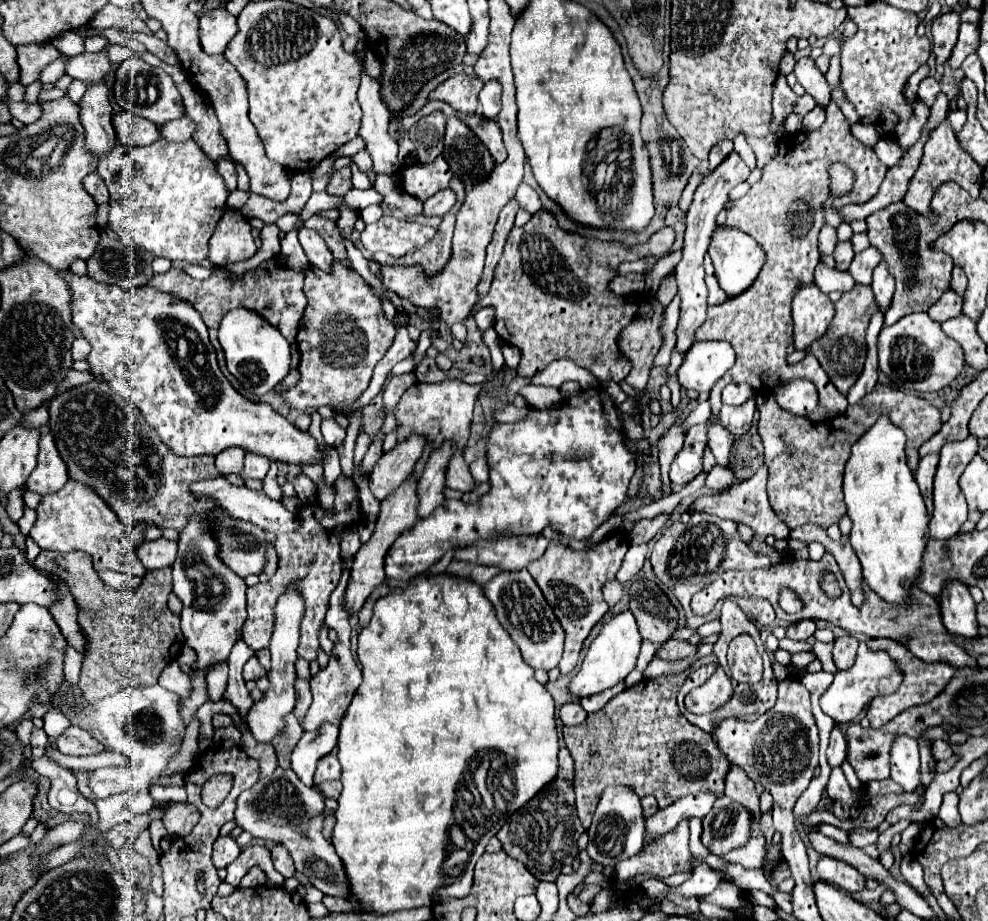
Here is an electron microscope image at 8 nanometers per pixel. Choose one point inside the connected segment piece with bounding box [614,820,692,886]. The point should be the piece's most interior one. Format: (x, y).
(669, 853)

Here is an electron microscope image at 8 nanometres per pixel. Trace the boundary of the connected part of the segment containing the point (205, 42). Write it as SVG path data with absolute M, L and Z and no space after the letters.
M226 8L208 10L200 18L198 40L206 54L224 54L228 42L234 38L236 18Z

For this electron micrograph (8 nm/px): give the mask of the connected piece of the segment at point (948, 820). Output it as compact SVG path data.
M956 792L944 794L944 802L942 802L942 806L940 806L938 818L940 818L948 828L956 828L956 826L962 824L960 814L958 814L958 794L956 794Z

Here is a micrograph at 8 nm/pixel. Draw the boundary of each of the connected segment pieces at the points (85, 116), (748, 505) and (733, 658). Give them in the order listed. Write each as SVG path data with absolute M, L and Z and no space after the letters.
M104 80L88 84L80 100L80 122L86 128L86 148L98 158L102 152L108 152L114 140L114 126L110 124L112 106L108 100L108 88Z
M762 464L750 480L746 480L742 484L736 484L732 490L722 492L722 494L704 494L704 496L700 496L692 504L692 508L698 508L700 512L706 512L706 514L714 515L722 519L730 519L734 520L734 522L742 522L742 524L752 526L754 532L756 532L756 538L750 542L750 546L752 548L758 548L760 552L770 554L772 560L778 562L778 552L774 548L770 548L768 544L764 544L764 538L768 535L774 535L776 538L788 539L790 529L786 524L782 524L782 520L778 520L778 516L774 514L774 510L768 504L766 480L768 480L768 468L766 468L766 464Z
M748 636L732 640L728 648L728 662L732 664L732 678L736 682L758 682L762 676L762 658Z

